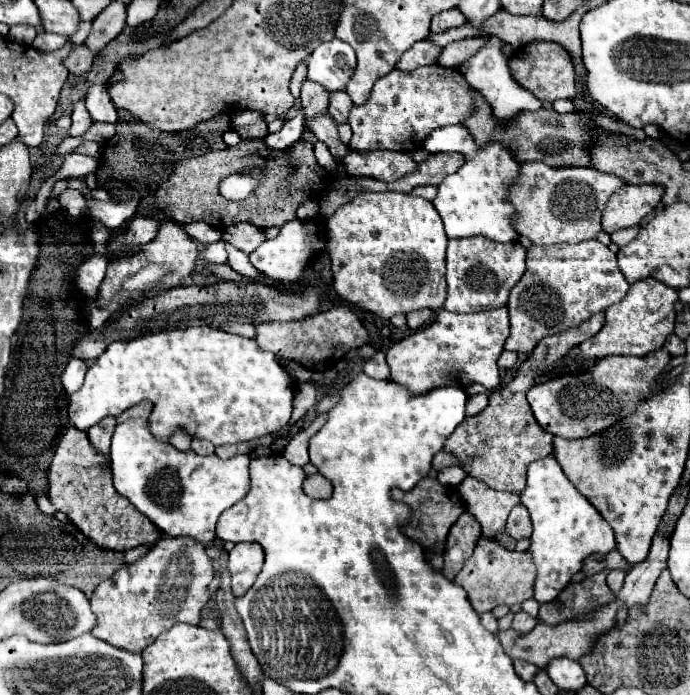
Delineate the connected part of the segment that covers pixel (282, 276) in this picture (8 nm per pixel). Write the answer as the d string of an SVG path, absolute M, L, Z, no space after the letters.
M292 221L286 223L284 229L280 229L278 237L264 241L252 255L250 255L250 263L262 271L268 277L274 277L278 281L296 281L304 267L310 263L310 259L318 253L318 249L324 249L326 245L326 235L322 225L318 225L316 221Z

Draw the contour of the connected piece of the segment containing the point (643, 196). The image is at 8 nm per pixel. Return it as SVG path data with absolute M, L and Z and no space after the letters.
M622 185L606 203L602 229L614 233L618 229L640 225L640 221L656 209L662 193L664 189L660 185Z

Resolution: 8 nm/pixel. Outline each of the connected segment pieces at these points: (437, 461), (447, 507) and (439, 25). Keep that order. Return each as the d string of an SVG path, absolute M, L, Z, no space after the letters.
M446 451L436 453L436 457L432 459L432 469L436 469L436 471L440 471L444 467L450 467L450 465L460 465L460 463L458 463L458 459L454 455L450 455Z
M424 477L412 491L404 493L400 489L392 491L392 497L396 501L406 503L412 509L412 521L408 523L408 527L404 527L404 533L414 539L416 543L420 543L422 547L434 547L436 543L446 541L450 527L454 525L454 521L464 513L464 503L460 499L460 493L454 487L444 487L438 483L438 479L432 477Z
M450 9L450 11L434 15L430 29L432 29L432 33L442 33L452 27L462 27L464 23L466 23L466 19L462 17L462 13L458 13L458 9Z

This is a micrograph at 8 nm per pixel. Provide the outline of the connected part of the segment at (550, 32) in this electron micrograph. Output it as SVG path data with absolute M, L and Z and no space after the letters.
M580 9L574 11L568 19L564 21L552 21L546 19L542 15L510 15L508 11L498 11L496 17L490 17L490 21L486 21L486 31L488 33L496 33L504 43L510 43L514 49L518 49L520 45L528 45L532 41L554 41L558 45L562 45L570 57L574 59L574 63L582 63L582 49L580 49L580 33L578 33L578 25L582 15L589 9Z

